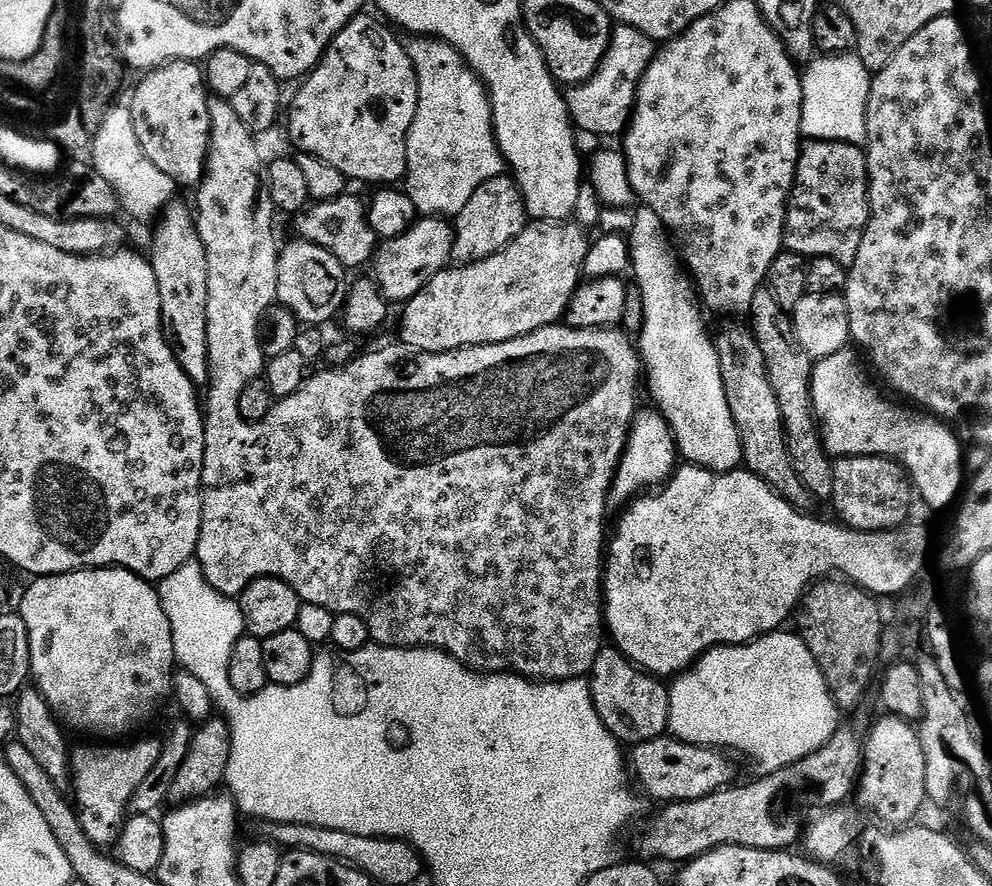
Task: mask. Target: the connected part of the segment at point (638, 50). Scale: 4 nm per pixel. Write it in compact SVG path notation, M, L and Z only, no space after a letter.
M628 24L613 27L612 41L598 70L585 84L575 85L567 93L568 111L572 114L575 127L581 133L589 132L592 136L619 137L631 121L636 92L657 51L657 41L642 34L642 30L631 28Z

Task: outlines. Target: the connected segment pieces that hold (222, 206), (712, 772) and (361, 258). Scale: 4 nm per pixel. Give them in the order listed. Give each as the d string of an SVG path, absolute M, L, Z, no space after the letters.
M212 98L209 99L208 105L210 106L212 142L208 147L208 164L204 167L204 178L195 189L195 192L197 191L196 204L194 203L196 229L200 235L202 246L206 250L206 290L208 291L206 320L208 322L210 389L212 388L212 393L208 396L208 408L206 404L206 415L204 417L204 469L202 470L204 509L202 510L202 530L200 531L194 557L195 563L202 566L206 582L210 582L210 586L222 593L223 596L239 598L243 596L244 591L248 589L252 581L263 576L274 576L277 580L286 581L305 604L322 606L326 610L333 612L333 614L342 616L354 614L358 618L365 620L368 624L369 637L377 645L385 648L435 648L447 652L449 656L459 660L465 668L473 669L481 674L515 674L529 677L537 682L579 680L587 677L591 673L594 662L598 658L601 647L606 640L606 628L602 623L602 561L606 556L604 523L608 520L612 483L616 477L616 472L620 468L620 459L624 457L624 448L630 439L628 427L631 426L632 415L636 412L636 383L639 380L641 383L642 380L642 361L637 345L633 341L631 344L628 341L631 339L623 331L616 328L569 328L567 326L539 328L537 332L531 332L522 338L514 338L510 342L484 344L481 348L461 348L458 352L416 352L413 348L407 348L403 342L395 342L396 344L390 345L389 348L380 348L377 352L370 352L364 356L357 355L347 364L334 366L332 370L325 370L325 368L318 370L292 395L277 399L266 417L256 423L243 420L239 410L240 399L251 380L261 379L262 365L266 360L264 351L261 348L262 328L260 332L260 323L263 322L268 307L277 303L276 291L278 290L280 252L278 251L278 244L276 248L276 232L272 229L274 209L266 183L266 160L260 157L260 148L256 145L257 137L242 122L242 118L238 118L238 114L231 102Z
M675 738L651 740L637 744L630 752L630 768L640 784L659 802L697 800L729 787L736 776L736 768L723 751L711 746L686 744Z
M345 194L337 200L322 200L313 203L307 210L295 217L295 235L302 240L317 244L322 250L334 254L345 269L360 268L364 263L373 259L378 247L378 237L368 221L368 210L365 201L358 197Z

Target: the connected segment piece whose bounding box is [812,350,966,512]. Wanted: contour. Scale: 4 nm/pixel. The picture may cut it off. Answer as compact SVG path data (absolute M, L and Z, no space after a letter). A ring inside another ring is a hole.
M852 350L835 352L824 360L815 361L812 369L812 408L816 411L816 418L820 422L820 435L824 437L825 450L833 458L887 456L888 459L897 461L908 473L915 495L919 499L921 496L934 511L940 512L943 508L950 507L952 503L955 505L966 484L966 476L964 480L966 456L964 452L960 453L959 438L948 429L951 427L945 421L931 414L921 414L919 411L907 412L906 409L891 404L868 381L868 376L860 365L861 357L859 355L856 357L855 354L857 355Z

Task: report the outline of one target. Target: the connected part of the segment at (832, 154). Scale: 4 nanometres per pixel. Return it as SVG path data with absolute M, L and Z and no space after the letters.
M808 140L800 149L796 180L792 184L792 192L788 196L788 209L784 215L784 248L789 252L797 252L799 256L811 258L834 258L834 262L850 266L858 254L858 246L862 246L862 234L868 221L868 158L863 147L854 144L843 144L837 140Z

